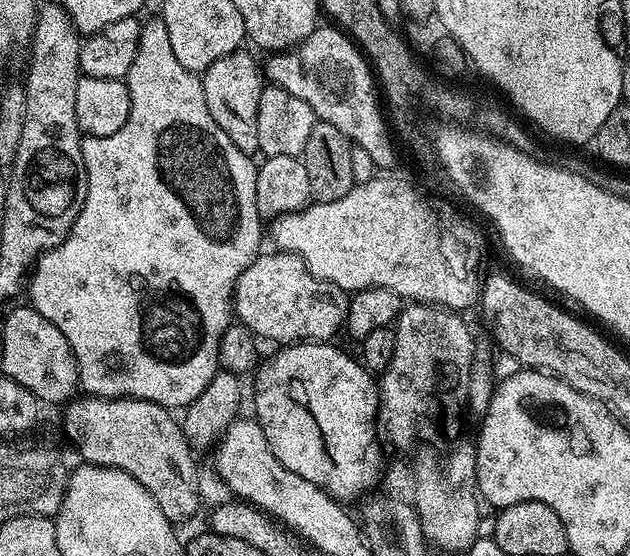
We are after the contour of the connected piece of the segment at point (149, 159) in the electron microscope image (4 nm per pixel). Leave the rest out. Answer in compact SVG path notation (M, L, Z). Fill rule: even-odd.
M163 18L144 20L138 48L134 54L134 62L126 77L128 93L130 94L130 114L126 126L118 130L118 134L109 136L84 136L80 141L82 146L82 162L88 175L86 202L78 214L68 237L57 248L45 252L36 261L36 267L30 273L30 283L26 288L31 307L36 309L42 318L54 322L62 334L66 334L66 342L70 342L70 350L76 359L80 388L89 397L119 400L145 400L162 405L169 410L187 408L202 390L216 376L220 363L218 350L222 342L222 334L234 320L234 293L236 280L250 266L250 262L261 255L260 224L262 217L258 214L256 205L256 169L257 161L249 153L238 150L230 138L226 138L226 130L214 122L214 114L206 106L206 94L201 77L197 73L186 70L178 58L174 58L174 50L170 47L170 33L166 31Z

